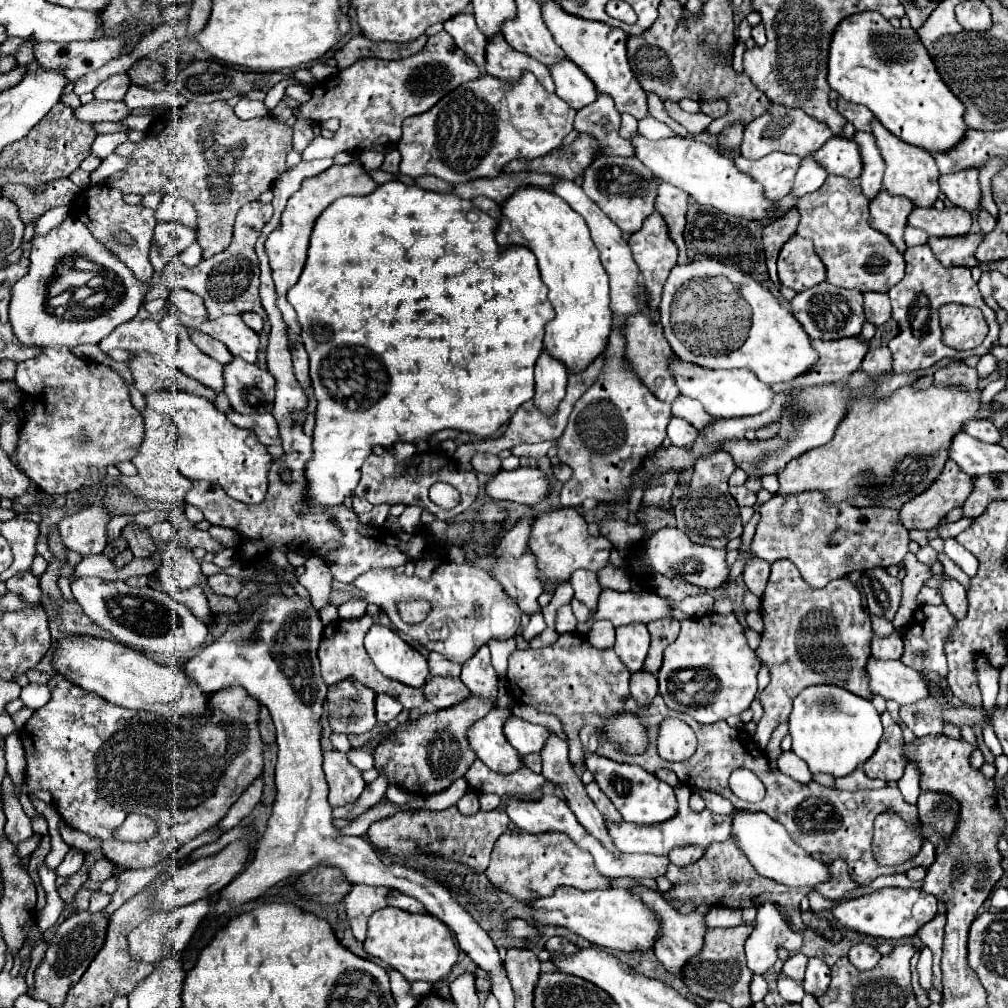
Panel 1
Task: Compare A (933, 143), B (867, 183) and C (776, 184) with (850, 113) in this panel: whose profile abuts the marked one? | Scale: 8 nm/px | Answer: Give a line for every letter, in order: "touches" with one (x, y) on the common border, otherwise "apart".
A: touches (859, 104)
B: touches (863, 130)
C: apart

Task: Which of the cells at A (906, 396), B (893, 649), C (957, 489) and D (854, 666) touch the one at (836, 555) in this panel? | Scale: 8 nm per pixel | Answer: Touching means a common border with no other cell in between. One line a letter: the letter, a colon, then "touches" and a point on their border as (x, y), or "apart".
A: touches (835, 504)
B: apart
C: touches (900, 522)
D: touches (802, 577)

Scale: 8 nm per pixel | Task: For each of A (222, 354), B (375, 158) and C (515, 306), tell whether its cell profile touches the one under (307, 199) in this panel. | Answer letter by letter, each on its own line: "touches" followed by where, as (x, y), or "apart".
A: apart
B: touches (361, 164)
C: touches (306, 257)

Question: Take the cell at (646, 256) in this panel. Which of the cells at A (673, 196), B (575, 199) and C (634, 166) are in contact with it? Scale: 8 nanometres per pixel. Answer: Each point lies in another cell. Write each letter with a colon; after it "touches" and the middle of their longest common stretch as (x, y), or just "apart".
A: touches (668, 233)
B: touches (636, 264)
C: touches (643, 220)

